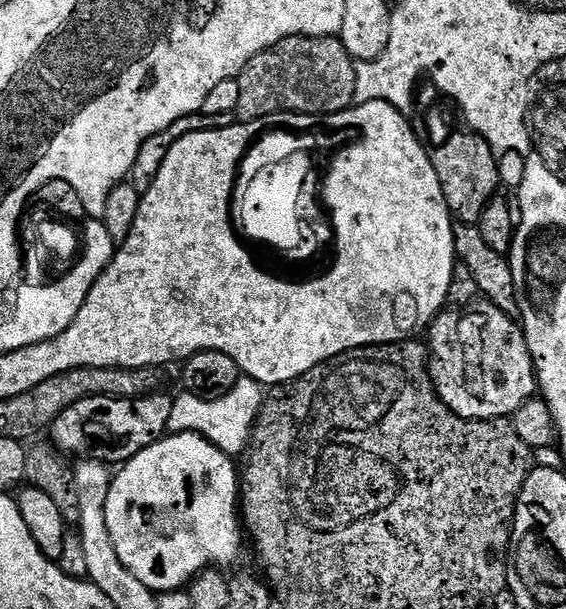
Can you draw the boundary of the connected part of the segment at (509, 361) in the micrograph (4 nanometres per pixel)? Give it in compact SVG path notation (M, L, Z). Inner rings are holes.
M485 299L465 311L450 312L439 313L428 326L428 368L438 398L467 421L509 418L539 392L521 324Z

